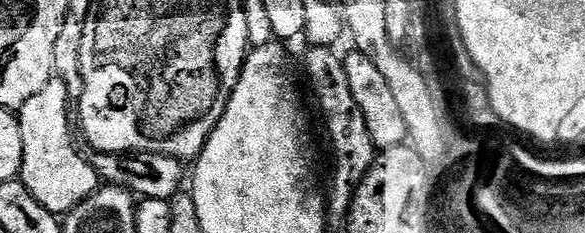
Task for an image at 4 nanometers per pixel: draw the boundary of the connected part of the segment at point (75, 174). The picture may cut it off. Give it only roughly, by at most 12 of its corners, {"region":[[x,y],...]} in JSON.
{"region":[[70,84],[19,109],[25,188],[58,217],[99,187],[69,132]]}

